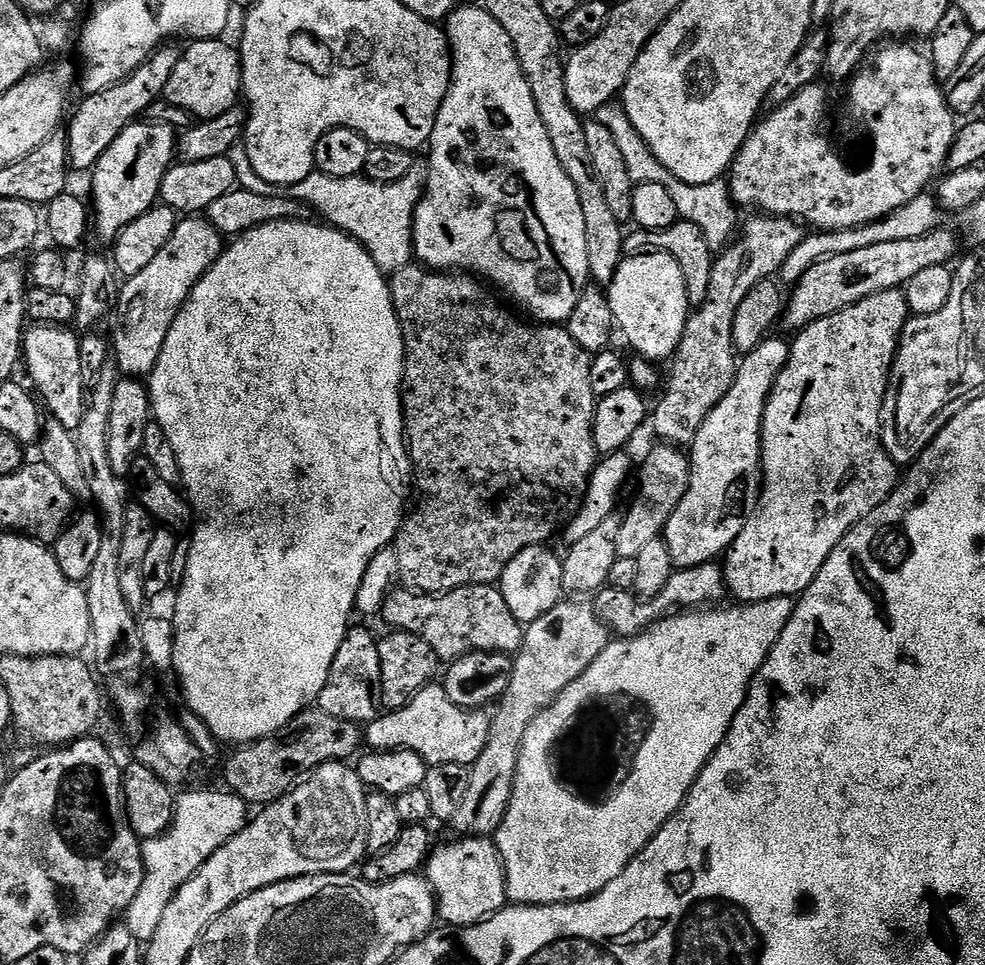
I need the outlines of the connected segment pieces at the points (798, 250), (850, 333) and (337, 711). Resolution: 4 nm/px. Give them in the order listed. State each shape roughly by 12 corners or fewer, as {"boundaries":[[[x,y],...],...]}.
{"boundaries":[[[935,195],[857,228],[805,235],[778,273],[785,285],[834,254],[922,238],[941,227]],[[899,288],[795,333],[722,560],[799,597],[896,489]],[[349,627],[318,701],[361,726],[381,715],[380,641]]]}

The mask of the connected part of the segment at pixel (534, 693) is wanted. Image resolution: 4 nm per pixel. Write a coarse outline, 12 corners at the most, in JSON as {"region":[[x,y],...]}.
{"region":[[563,600],[527,625],[453,833],[488,838],[512,797],[530,722],[610,630]]}

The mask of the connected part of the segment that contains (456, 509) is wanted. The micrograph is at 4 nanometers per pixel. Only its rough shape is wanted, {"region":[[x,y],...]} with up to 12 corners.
{"region":[[475,275],[390,276],[420,512],[399,583],[495,585],[598,463],[592,356]]}

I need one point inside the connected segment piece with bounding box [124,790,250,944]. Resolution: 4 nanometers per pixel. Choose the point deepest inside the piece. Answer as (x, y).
(204, 820)

